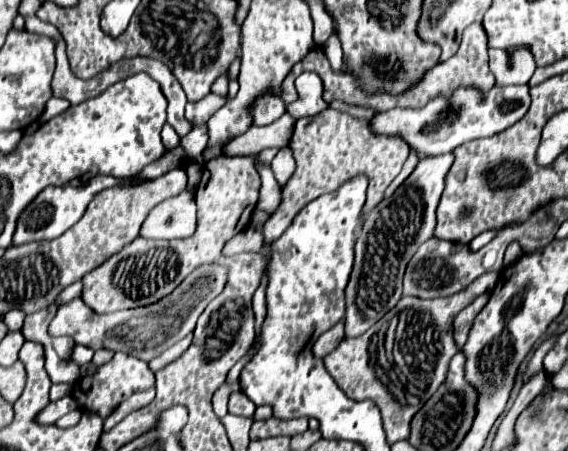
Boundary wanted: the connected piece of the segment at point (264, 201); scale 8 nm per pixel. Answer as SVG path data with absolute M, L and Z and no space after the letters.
M256 162L256 168L262 176L262 186L260 186L260 198L258 198L258 208L266 210L268 214L272 214L278 206L278 200L280 200L280 184L276 182L270 166L260 166Z

